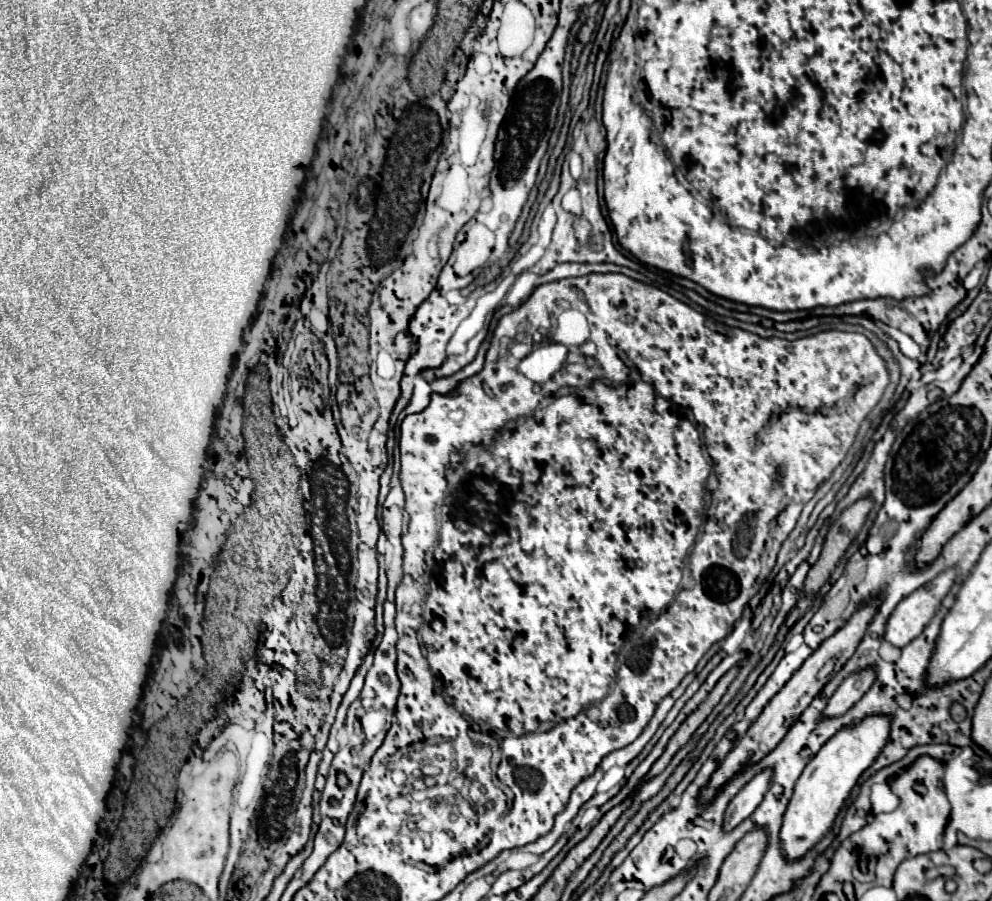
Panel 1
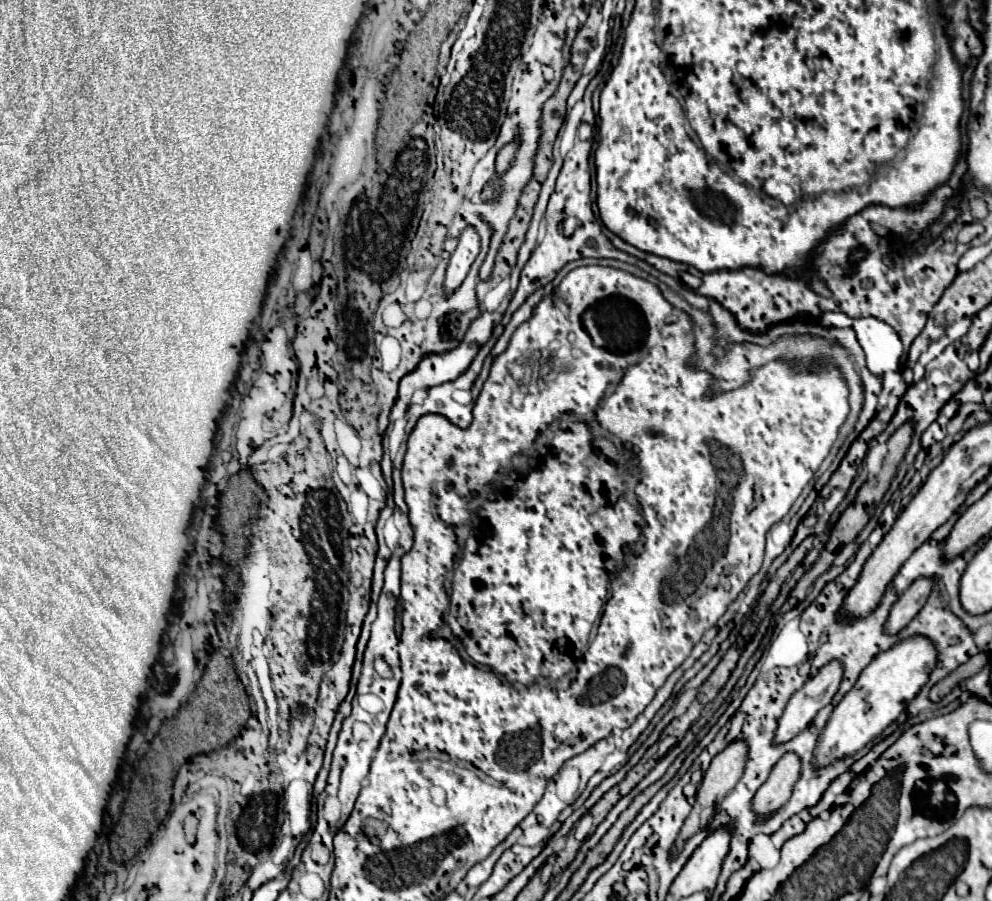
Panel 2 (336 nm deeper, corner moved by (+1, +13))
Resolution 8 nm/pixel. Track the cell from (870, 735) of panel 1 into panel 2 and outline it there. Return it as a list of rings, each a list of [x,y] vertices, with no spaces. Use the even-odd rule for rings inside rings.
[[[909,636],[889,650],[877,654],[871,664],[861,672],[855,686],[845,694],[845,698],[835,706],[815,752],[815,764],[827,766],[839,758],[859,752],[865,744],[873,742],[897,716],[907,708],[907,704],[917,696],[917,692],[927,682],[931,668],[937,664],[937,650],[933,642],[925,636]]]

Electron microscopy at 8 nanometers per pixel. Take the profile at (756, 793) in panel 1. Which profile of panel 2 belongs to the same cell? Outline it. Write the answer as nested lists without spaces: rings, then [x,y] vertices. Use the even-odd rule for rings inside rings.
[[[839,660],[827,662],[813,678],[809,678],[805,686],[791,696],[779,720],[775,736],[777,744],[791,740],[793,736],[797,736],[797,732],[807,728],[815,718],[815,714],[819,712],[819,708],[831,702],[831,698],[839,690],[841,680],[843,680],[843,666]]]

